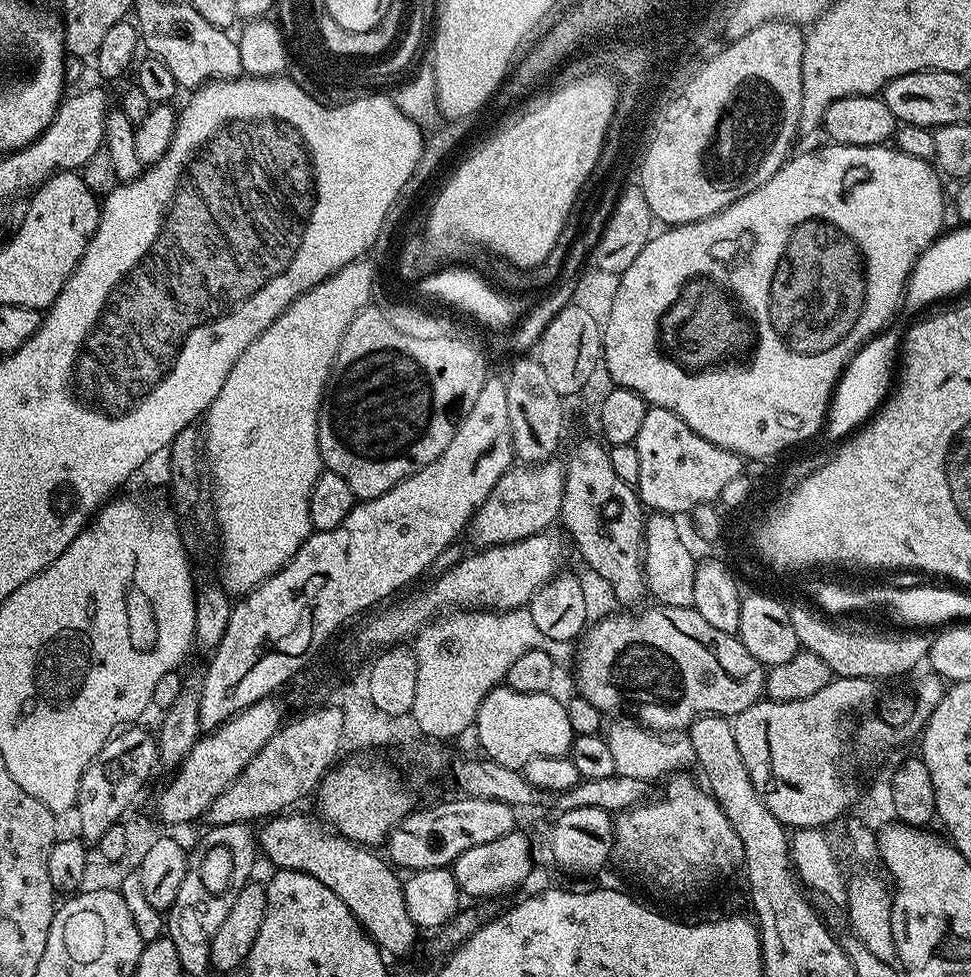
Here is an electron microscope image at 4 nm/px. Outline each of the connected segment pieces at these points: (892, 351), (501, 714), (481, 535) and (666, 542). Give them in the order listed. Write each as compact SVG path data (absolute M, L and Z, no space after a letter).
M881 331L865 341L837 381L824 427L824 434L836 440L835 442L849 437L856 429L867 423L889 395L900 354L900 338L898 334L896 336L888 331Z
M497 686L486 694L477 712L474 733L480 739L480 748L487 759L522 770L530 758L568 756L572 751L570 718L566 718L565 701L555 700L551 691L519 693L507 686Z
M553 458L545 464L513 466L498 478L498 486L490 490L486 502L482 502L466 529L466 536L480 548L493 544L509 544L522 538L548 532L551 524L560 519L562 490L564 489L564 464Z
M652 514L645 519L642 553L644 582L655 603L691 608L694 602L694 570L698 560L692 557L676 520L677 517L672 514Z

